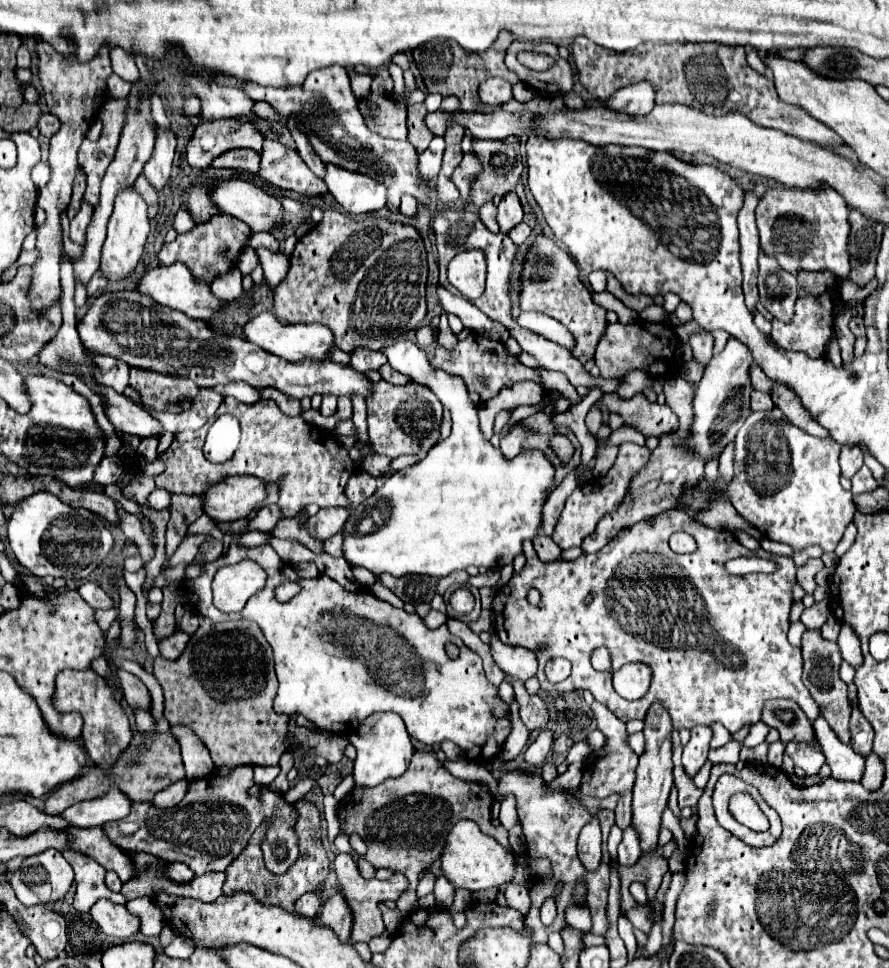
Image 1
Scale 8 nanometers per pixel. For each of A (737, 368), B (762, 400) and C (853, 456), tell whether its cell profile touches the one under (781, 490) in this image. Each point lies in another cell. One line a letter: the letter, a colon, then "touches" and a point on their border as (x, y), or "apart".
A: touches (742, 425)
B: touches (764, 410)
C: touches (838, 461)

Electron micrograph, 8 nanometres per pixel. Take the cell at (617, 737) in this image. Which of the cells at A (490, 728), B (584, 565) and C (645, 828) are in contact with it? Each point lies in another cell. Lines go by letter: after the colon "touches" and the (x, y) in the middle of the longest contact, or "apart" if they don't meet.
A: apart
B: touches (610, 710)
C: touches (632, 790)

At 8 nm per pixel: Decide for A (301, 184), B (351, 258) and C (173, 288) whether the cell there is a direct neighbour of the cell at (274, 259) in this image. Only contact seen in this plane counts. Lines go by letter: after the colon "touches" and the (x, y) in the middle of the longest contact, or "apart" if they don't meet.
A: apart
B: touches (284, 277)
C: apart

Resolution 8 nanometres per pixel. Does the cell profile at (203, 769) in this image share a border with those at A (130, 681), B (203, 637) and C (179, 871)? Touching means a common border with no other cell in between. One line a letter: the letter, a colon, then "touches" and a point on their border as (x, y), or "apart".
A: apart
B: touches (199, 739)
C: apart

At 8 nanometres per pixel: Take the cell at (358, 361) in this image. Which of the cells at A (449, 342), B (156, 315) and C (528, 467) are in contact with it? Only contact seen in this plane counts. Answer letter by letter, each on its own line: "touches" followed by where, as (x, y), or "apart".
A: apart
B: touches (356, 369)
C: touches (385, 356)

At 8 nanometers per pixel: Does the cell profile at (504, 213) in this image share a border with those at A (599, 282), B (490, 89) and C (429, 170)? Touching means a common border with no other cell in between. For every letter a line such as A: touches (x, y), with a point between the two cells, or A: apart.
A: apart
B: apart
C: apart

